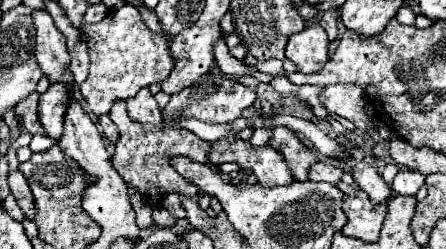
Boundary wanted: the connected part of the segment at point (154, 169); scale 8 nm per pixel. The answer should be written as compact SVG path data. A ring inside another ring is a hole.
M116 102L110 110L110 120L120 128L120 140L116 144L114 156L112 156L112 166L116 172L126 180L126 184L138 188L138 192L152 204L162 204L162 198L170 192L176 194L186 194L186 196L196 196L198 188L186 182L168 162L170 156L188 156L194 162L204 162L214 168L214 164L208 162L208 148L210 144L200 140L196 134L182 130L182 128L156 128L156 126L140 126L138 122L132 122L126 112L126 102Z

